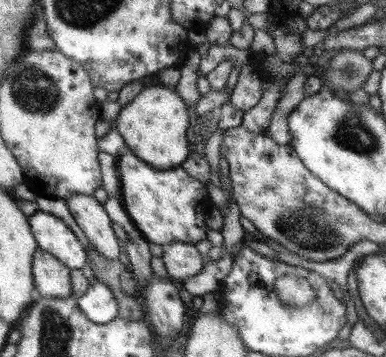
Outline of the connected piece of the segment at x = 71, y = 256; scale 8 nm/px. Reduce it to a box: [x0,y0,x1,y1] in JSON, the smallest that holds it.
[27,210,86,269]

